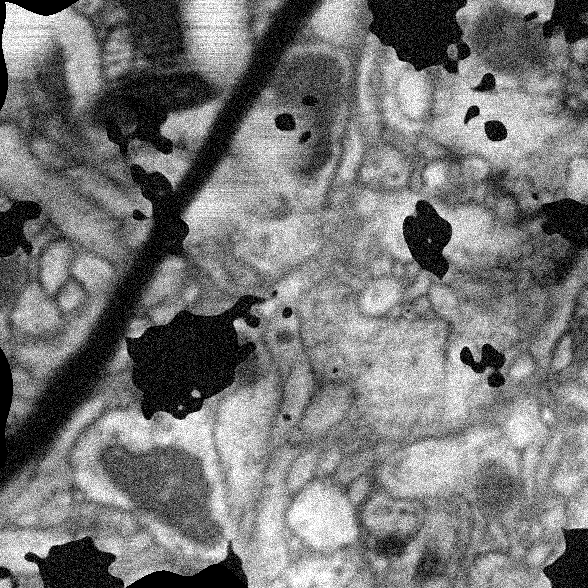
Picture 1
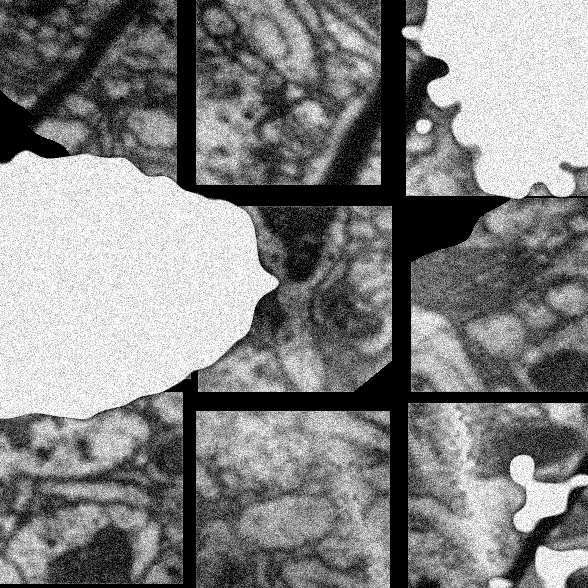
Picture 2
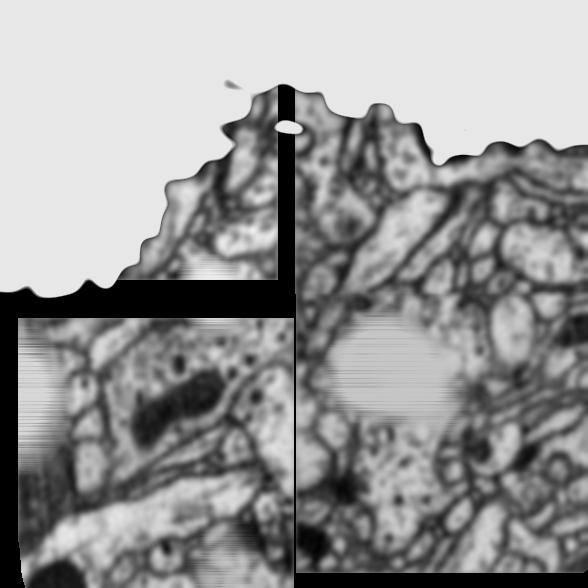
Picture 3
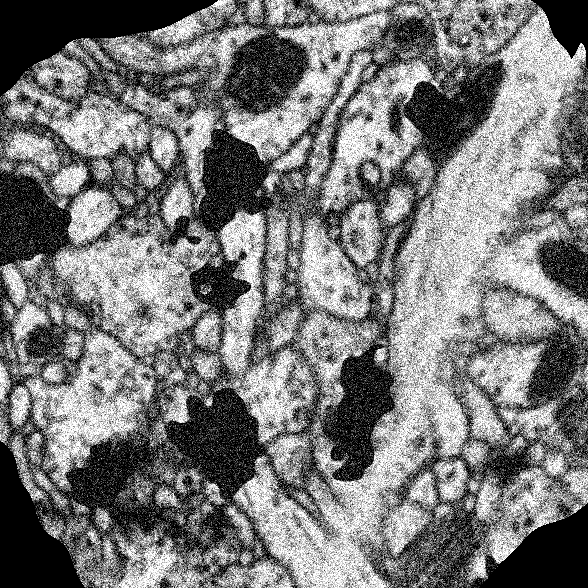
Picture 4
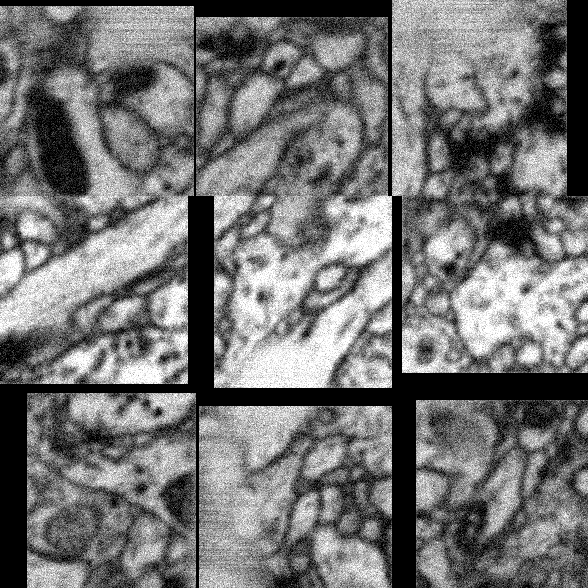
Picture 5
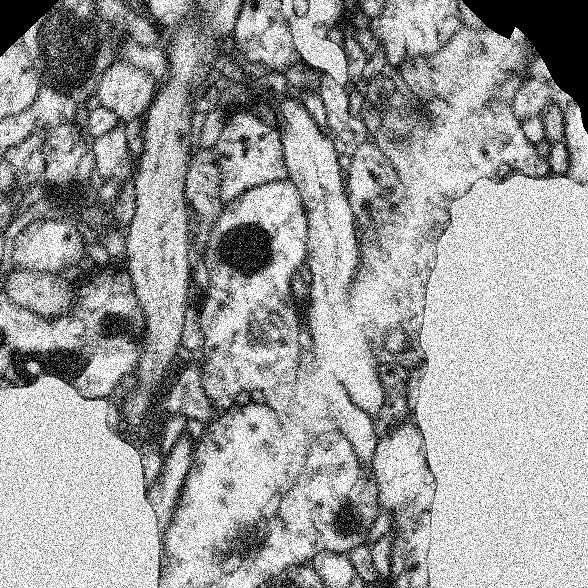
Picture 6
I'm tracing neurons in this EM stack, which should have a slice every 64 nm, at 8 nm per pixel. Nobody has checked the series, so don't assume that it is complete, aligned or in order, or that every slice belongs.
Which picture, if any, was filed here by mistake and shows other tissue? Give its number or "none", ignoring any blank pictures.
none

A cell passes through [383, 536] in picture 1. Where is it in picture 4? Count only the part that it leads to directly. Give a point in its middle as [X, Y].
[68, 179]

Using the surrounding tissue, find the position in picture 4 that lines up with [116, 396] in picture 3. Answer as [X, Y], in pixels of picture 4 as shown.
[413, 455]

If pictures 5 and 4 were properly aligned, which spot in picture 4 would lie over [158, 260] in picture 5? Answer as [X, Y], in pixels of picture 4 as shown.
[408, 252]

